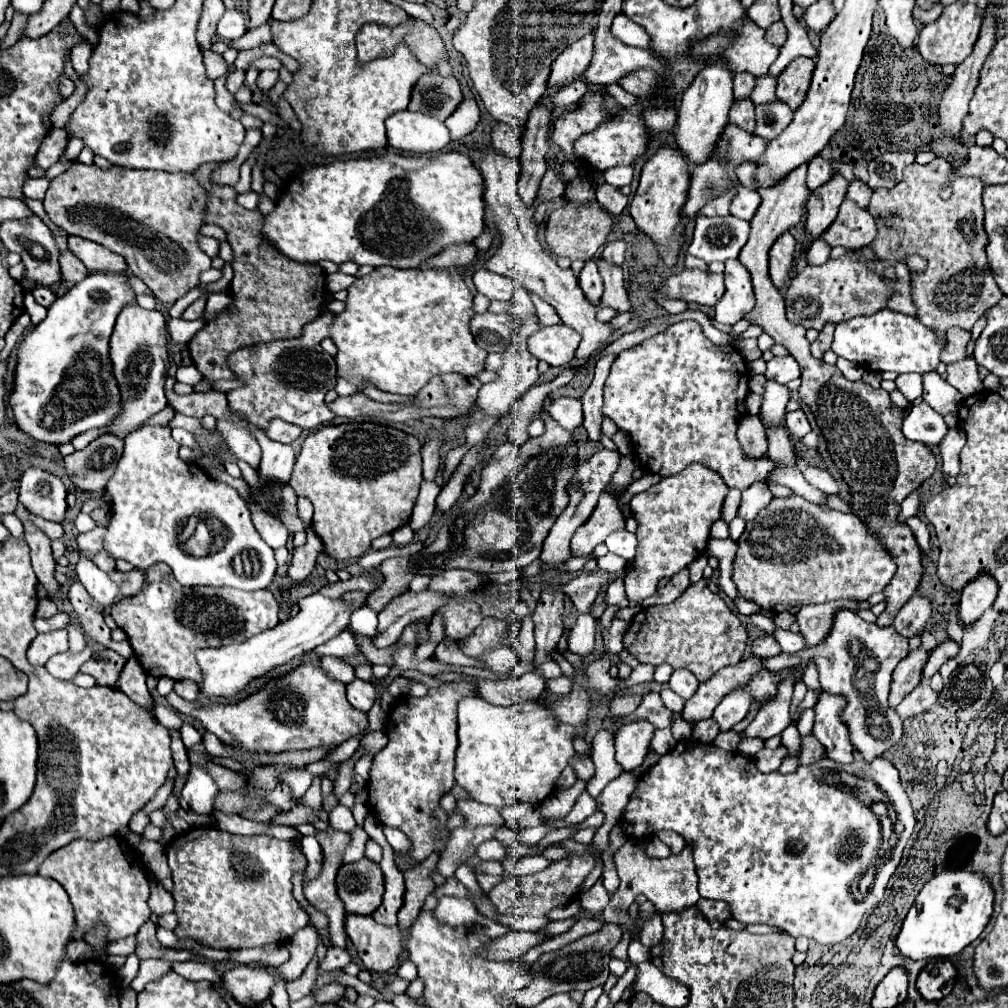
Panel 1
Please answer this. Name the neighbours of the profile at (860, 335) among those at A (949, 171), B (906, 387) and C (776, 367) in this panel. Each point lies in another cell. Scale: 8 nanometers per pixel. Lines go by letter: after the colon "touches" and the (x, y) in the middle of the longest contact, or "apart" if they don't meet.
A: touches (929, 327)
B: touches (911, 372)
C: apart

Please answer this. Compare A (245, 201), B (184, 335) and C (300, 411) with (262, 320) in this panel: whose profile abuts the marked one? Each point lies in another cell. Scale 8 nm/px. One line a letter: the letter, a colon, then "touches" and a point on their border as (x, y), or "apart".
A: touches (241, 205)
B: touches (195, 334)
C: touches (240, 349)

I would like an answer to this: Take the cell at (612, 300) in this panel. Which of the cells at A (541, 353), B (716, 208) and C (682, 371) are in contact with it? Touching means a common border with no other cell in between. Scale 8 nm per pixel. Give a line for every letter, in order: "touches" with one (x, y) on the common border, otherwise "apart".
A: apart
B: apart
C: apart

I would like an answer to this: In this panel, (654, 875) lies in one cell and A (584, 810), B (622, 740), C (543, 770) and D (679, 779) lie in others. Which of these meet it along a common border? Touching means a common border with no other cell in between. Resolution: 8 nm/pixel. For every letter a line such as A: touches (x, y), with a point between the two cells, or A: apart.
A: apart
B: apart
C: apart
D: touches (694, 868)

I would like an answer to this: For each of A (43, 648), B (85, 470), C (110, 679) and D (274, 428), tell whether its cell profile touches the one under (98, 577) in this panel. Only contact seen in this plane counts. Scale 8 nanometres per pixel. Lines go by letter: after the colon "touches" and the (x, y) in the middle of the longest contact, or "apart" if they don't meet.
A: apart
B: apart
C: apart
D: apart

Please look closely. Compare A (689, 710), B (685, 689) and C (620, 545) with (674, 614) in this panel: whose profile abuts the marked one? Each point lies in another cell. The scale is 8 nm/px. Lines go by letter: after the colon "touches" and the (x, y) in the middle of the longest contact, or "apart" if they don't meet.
A: touches (720, 669)
B: touches (691, 673)
C: apart

